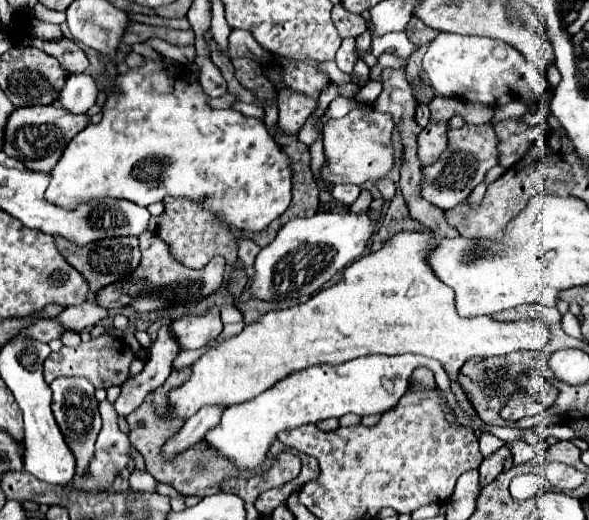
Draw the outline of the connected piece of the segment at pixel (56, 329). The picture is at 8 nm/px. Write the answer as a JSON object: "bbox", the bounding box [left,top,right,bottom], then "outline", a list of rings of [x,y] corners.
{"bbox":[21,320,69,342],"outline":[[[39,320],[39,322],[35,322],[35,326],[21,330],[21,334],[27,334],[31,338],[39,338],[41,342],[51,342],[53,338],[61,338],[61,334],[67,330],[69,328],[65,328],[57,320]]]}

